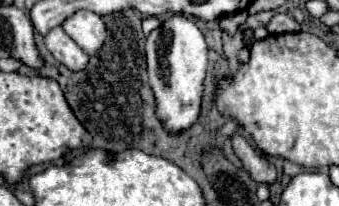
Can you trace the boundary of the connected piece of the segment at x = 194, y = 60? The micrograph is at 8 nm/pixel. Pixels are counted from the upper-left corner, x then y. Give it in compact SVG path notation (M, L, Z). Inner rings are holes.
M171 16L159 30L147 36L147 74L155 96L155 114L165 132L181 134L189 130L201 112L203 80L207 72L207 44L191 18Z

